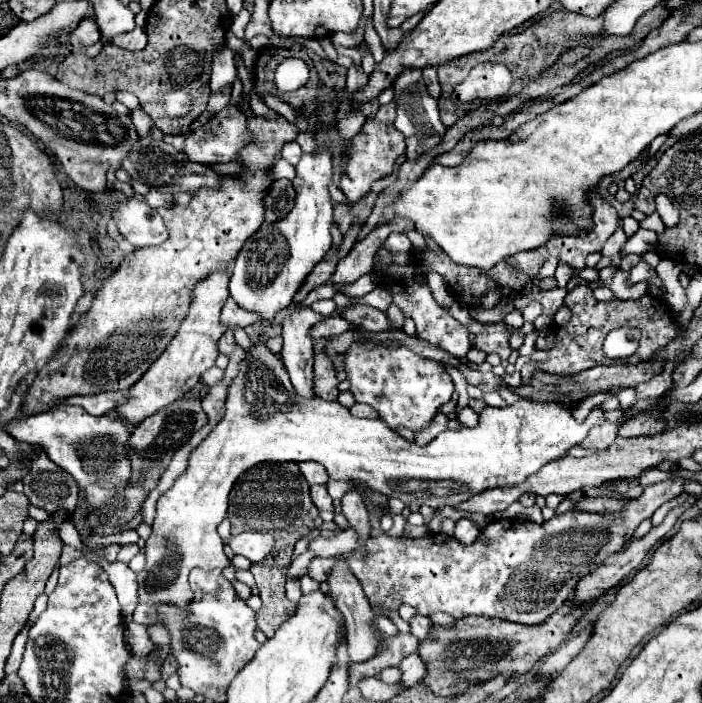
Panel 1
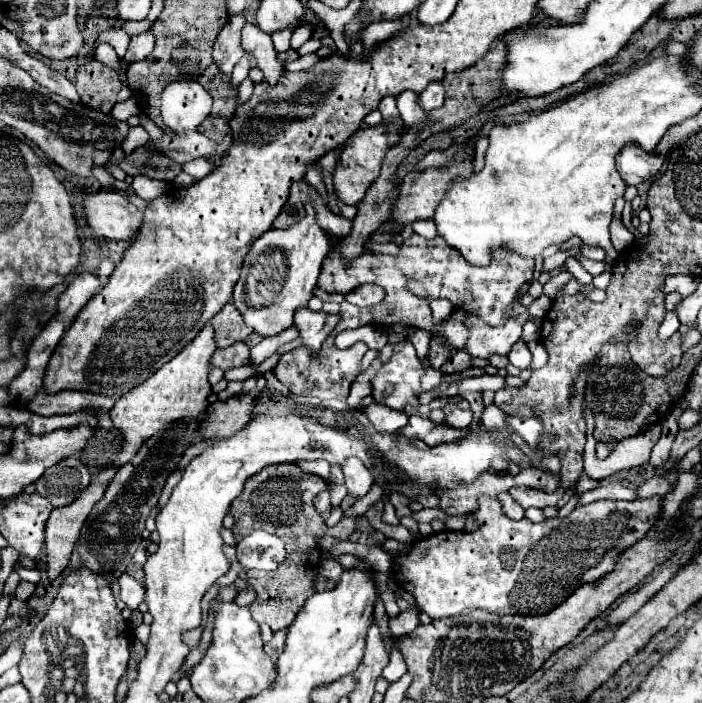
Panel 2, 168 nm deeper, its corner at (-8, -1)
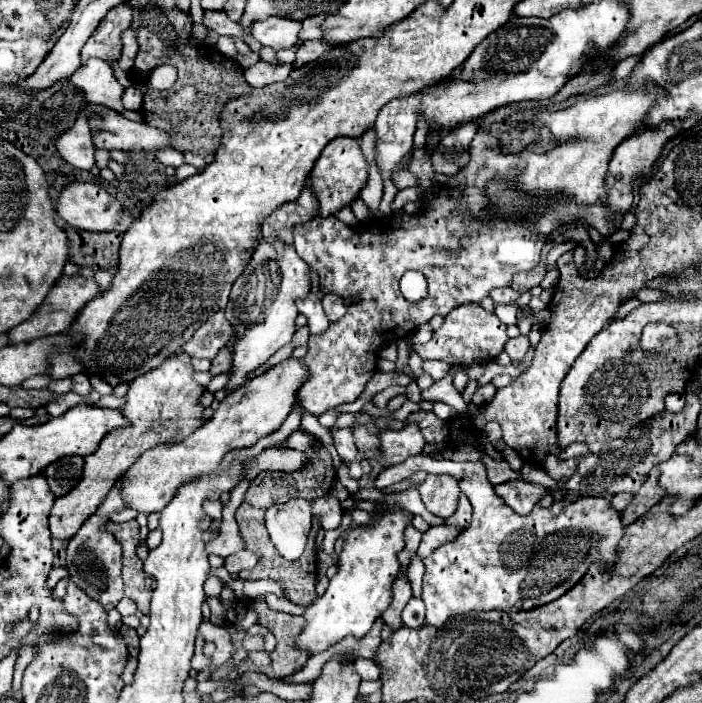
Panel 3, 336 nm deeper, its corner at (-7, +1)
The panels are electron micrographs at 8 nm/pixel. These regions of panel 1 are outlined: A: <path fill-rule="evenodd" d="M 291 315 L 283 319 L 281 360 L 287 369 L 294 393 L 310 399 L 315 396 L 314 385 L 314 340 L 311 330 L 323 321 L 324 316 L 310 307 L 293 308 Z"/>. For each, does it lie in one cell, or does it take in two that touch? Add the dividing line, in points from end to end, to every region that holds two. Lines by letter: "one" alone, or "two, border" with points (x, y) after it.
A: one

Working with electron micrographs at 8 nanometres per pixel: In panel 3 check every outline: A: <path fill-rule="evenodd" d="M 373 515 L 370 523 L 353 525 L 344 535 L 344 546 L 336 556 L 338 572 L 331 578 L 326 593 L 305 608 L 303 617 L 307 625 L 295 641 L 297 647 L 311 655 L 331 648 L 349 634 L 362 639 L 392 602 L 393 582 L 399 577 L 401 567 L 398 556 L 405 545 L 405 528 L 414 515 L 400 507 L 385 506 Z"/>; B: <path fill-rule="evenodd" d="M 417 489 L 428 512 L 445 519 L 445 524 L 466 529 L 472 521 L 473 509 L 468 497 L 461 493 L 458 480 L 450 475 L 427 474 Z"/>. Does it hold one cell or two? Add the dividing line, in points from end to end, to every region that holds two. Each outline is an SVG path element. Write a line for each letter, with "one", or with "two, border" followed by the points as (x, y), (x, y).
A: one
B: two, border (461, 493), (457, 497), (456, 509), (451, 515), (444, 518)

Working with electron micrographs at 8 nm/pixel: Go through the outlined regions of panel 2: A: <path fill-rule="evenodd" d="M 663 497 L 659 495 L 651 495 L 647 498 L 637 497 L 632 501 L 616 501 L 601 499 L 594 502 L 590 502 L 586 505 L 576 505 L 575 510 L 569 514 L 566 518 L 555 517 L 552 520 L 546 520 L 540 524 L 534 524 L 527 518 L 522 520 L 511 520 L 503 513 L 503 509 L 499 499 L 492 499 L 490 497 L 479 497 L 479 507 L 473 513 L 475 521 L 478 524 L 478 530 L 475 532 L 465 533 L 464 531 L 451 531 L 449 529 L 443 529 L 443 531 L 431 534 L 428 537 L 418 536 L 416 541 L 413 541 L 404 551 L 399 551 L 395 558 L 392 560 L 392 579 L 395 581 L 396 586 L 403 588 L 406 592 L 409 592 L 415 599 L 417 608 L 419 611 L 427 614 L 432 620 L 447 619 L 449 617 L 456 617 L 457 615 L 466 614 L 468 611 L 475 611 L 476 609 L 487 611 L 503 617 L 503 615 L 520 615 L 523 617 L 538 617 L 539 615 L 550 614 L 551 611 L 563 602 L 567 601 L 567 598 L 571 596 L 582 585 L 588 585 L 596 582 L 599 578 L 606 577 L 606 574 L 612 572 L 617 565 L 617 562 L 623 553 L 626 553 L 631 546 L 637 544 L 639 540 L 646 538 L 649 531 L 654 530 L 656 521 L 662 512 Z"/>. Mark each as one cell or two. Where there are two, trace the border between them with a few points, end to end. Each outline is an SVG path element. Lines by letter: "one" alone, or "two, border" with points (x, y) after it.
A: one

